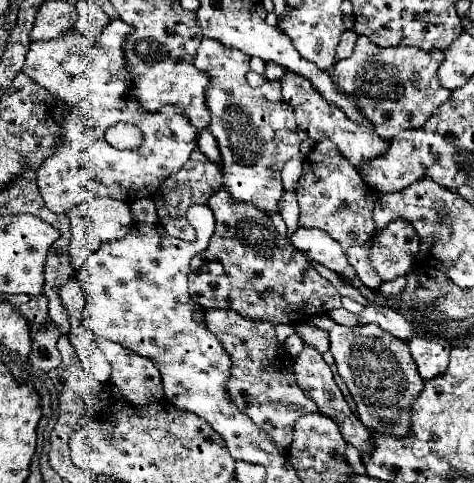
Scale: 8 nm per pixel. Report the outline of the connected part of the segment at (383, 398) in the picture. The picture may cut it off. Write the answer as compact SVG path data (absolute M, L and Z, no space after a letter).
M322 315L314 317L312 325L330 333L330 351L334 355L338 375L348 385L356 401L356 413L362 425L372 433L406 437L408 429L412 427L412 401L424 389L424 381L418 375L406 341L400 341L394 335L382 331L376 323L344 327L334 323L328 315Z

